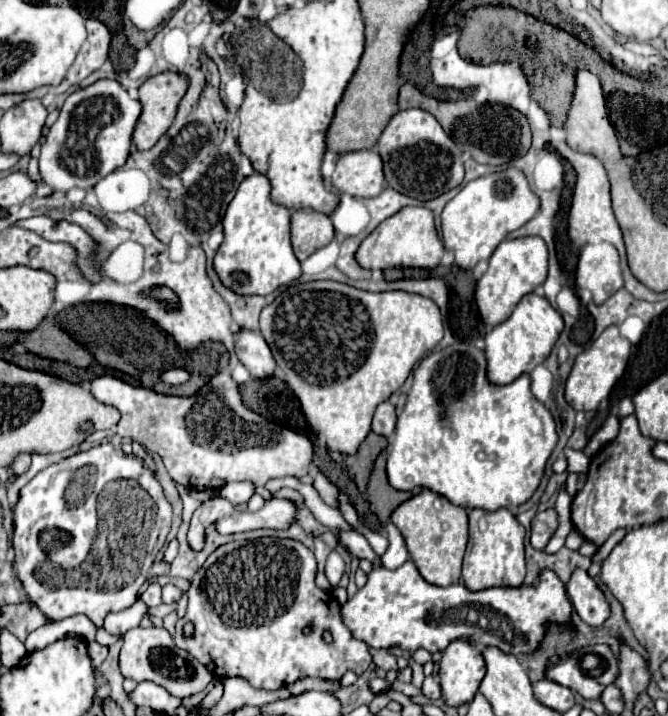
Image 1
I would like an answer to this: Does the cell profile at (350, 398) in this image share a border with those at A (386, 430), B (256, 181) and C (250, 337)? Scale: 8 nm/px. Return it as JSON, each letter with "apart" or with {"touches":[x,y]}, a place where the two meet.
{"A":{"touches":[373,414]},"B":{"touches":[284,286]},"C":{"touches":[270,349]}}

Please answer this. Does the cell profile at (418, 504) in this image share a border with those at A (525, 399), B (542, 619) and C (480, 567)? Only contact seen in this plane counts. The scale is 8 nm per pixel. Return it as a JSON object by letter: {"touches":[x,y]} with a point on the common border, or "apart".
{"A":{"touches":[443,496]},"B":{"touches":[427,580]},"C":{"touches":[466,545]}}

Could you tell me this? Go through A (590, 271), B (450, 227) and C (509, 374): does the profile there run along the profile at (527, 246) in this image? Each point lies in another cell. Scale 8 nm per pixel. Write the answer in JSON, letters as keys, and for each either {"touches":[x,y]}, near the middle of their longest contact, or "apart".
{"A":"apart","B":{"touches":[496,247]},"C":{"touches":[512,311]}}

